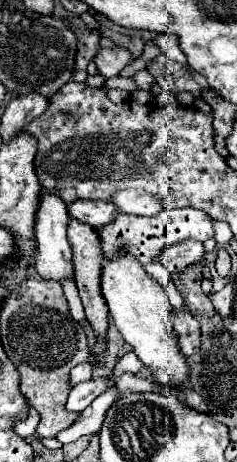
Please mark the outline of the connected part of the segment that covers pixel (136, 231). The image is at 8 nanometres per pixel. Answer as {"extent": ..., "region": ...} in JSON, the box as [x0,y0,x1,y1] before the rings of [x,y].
{"extent":[98,207,214,265],"region":[[[182,207],[182,209],[164,209],[156,217],[140,217],[140,215],[126,215],[120,213],[110,227],[98,229],[100,239],[102,239],[102,249],[104,257],[114,257],[116,253],[130,253],[134,255],[142,265],[148,265],[150,261],[158,259],[158,253],[162,247],[170,243],[178,243],[184,239],[196,239],[196,241],[206,241],[214,237],[212,231],[212,219],[198,209],[192,207]]]}

